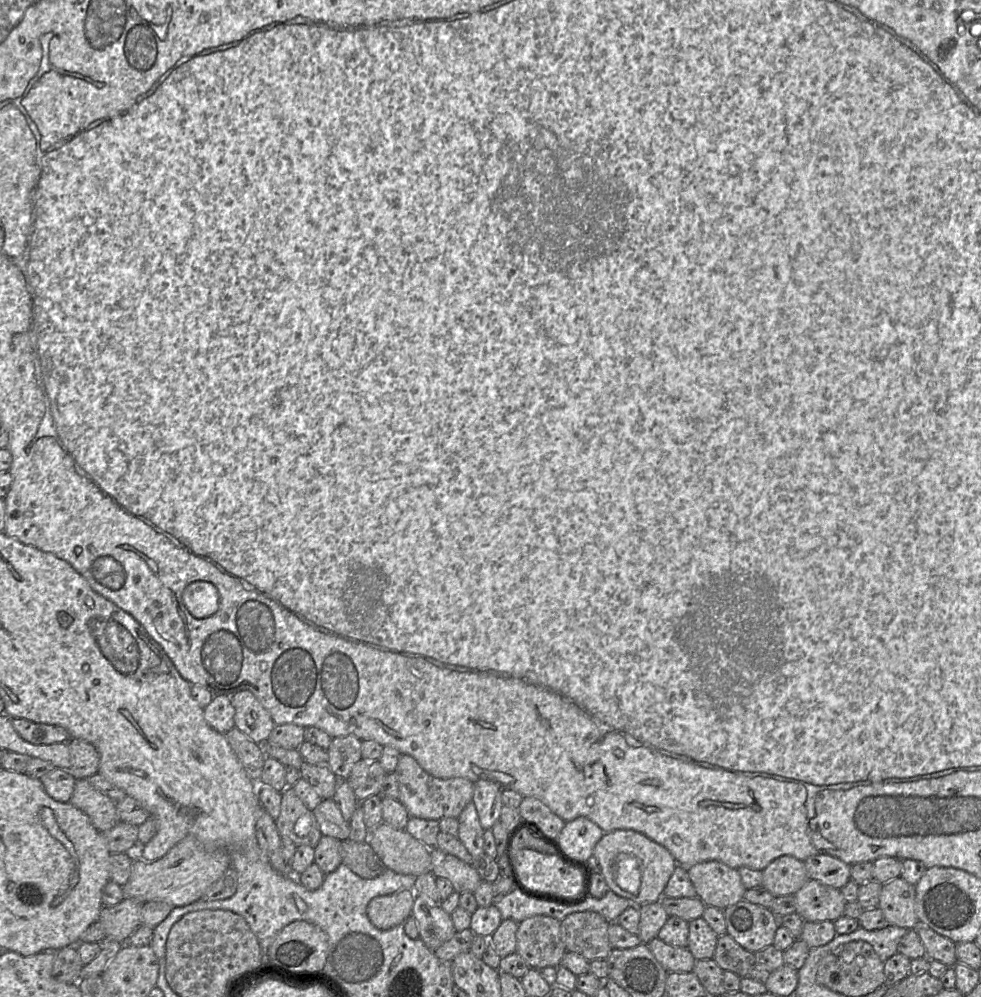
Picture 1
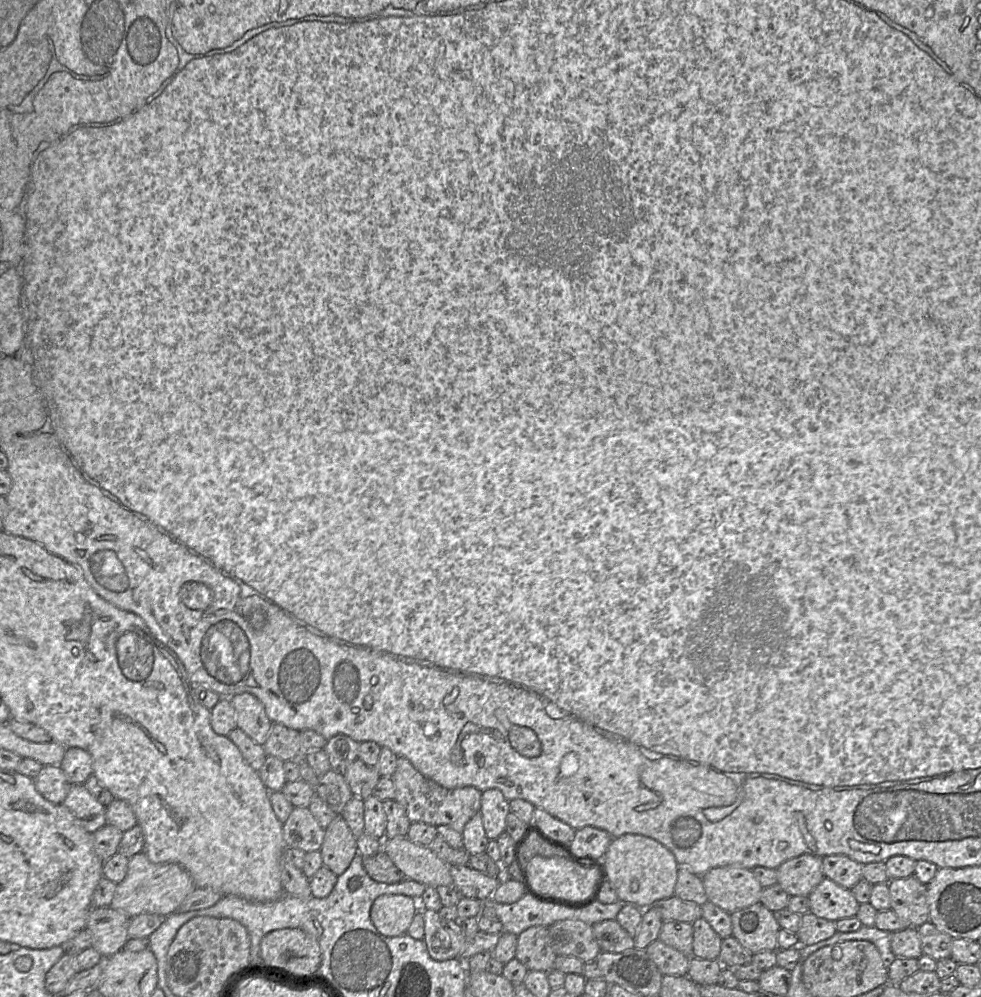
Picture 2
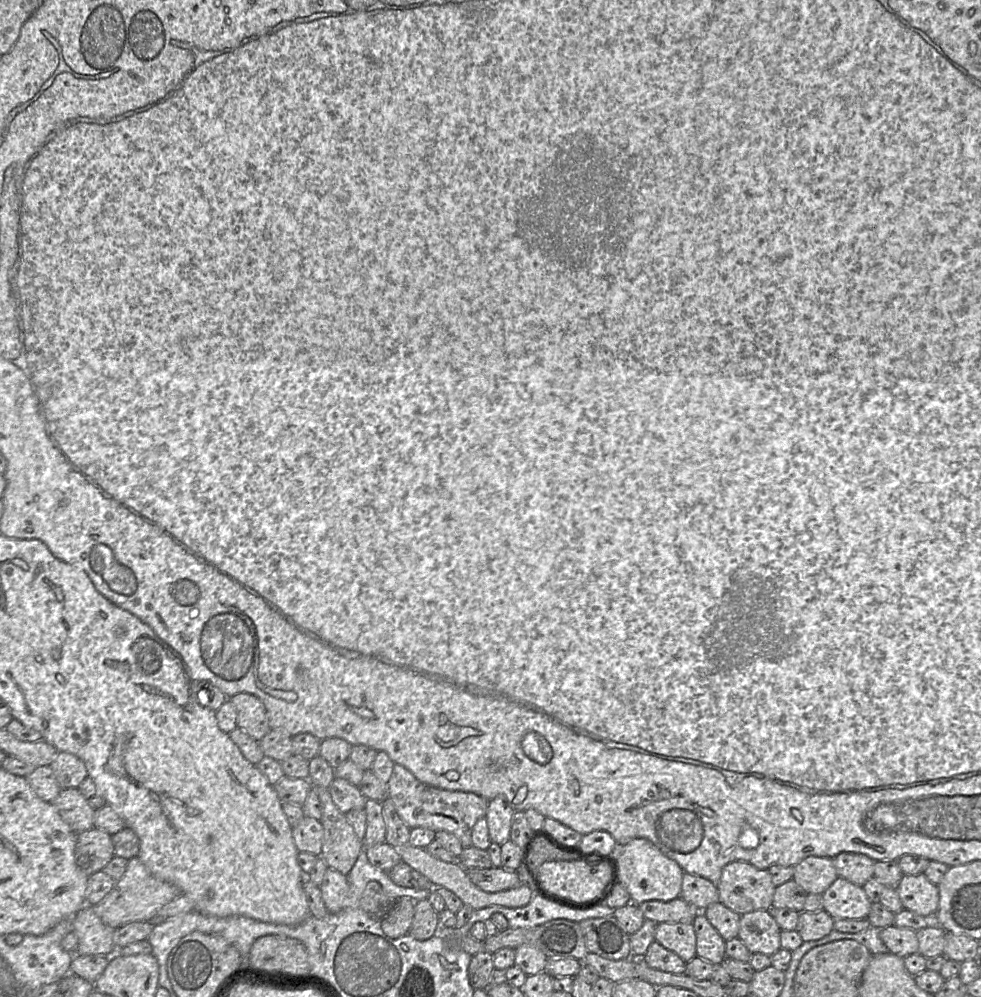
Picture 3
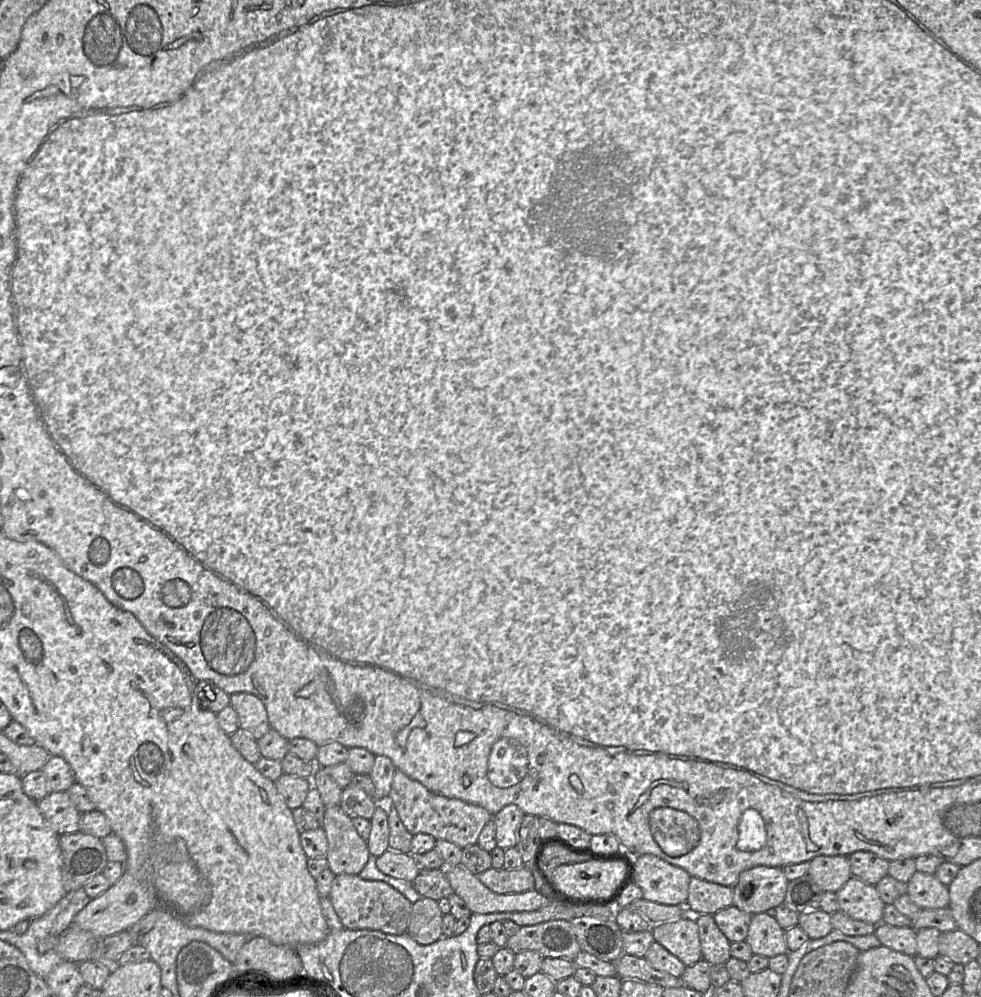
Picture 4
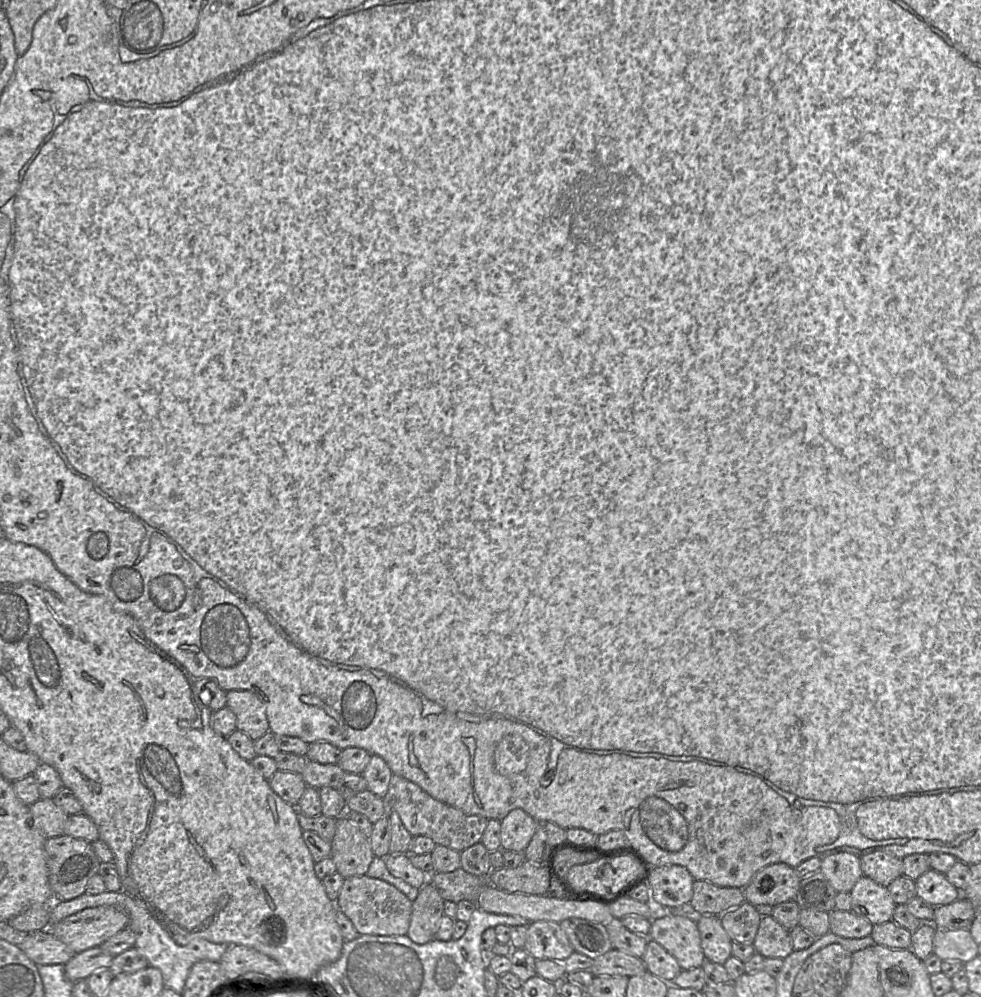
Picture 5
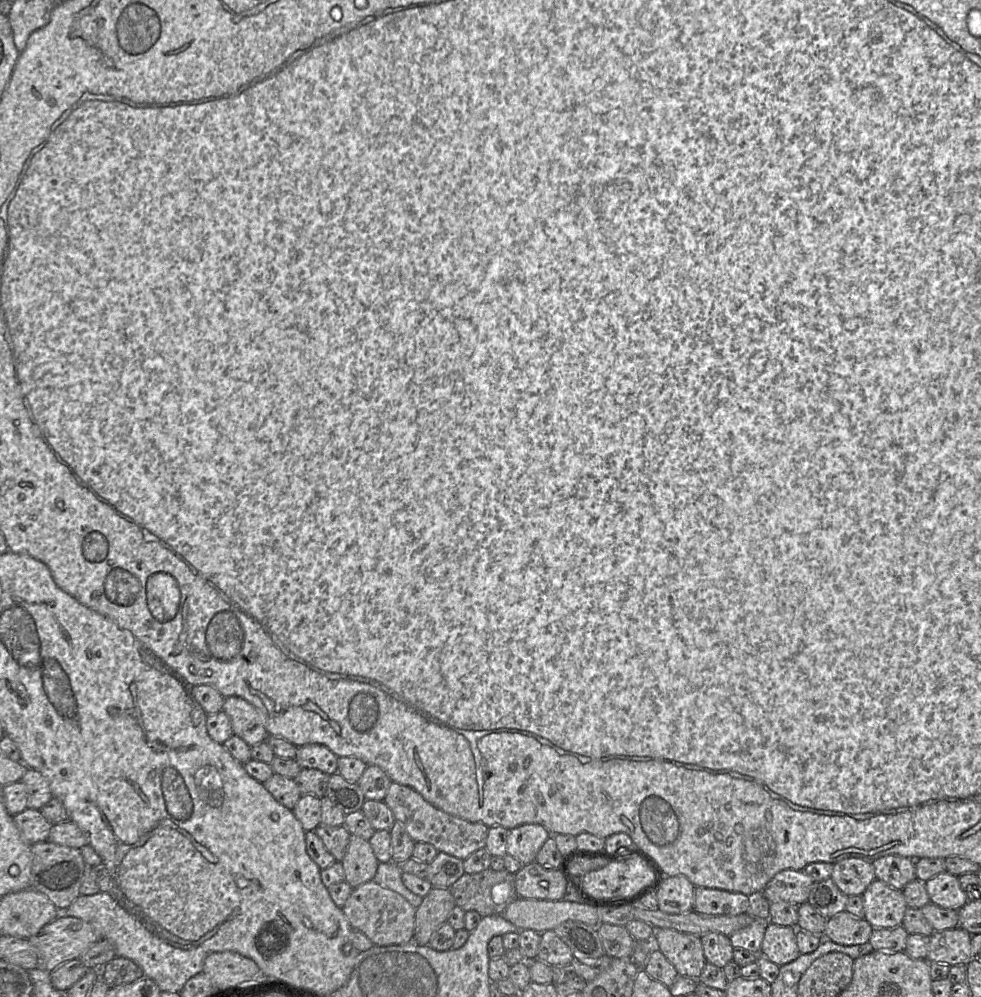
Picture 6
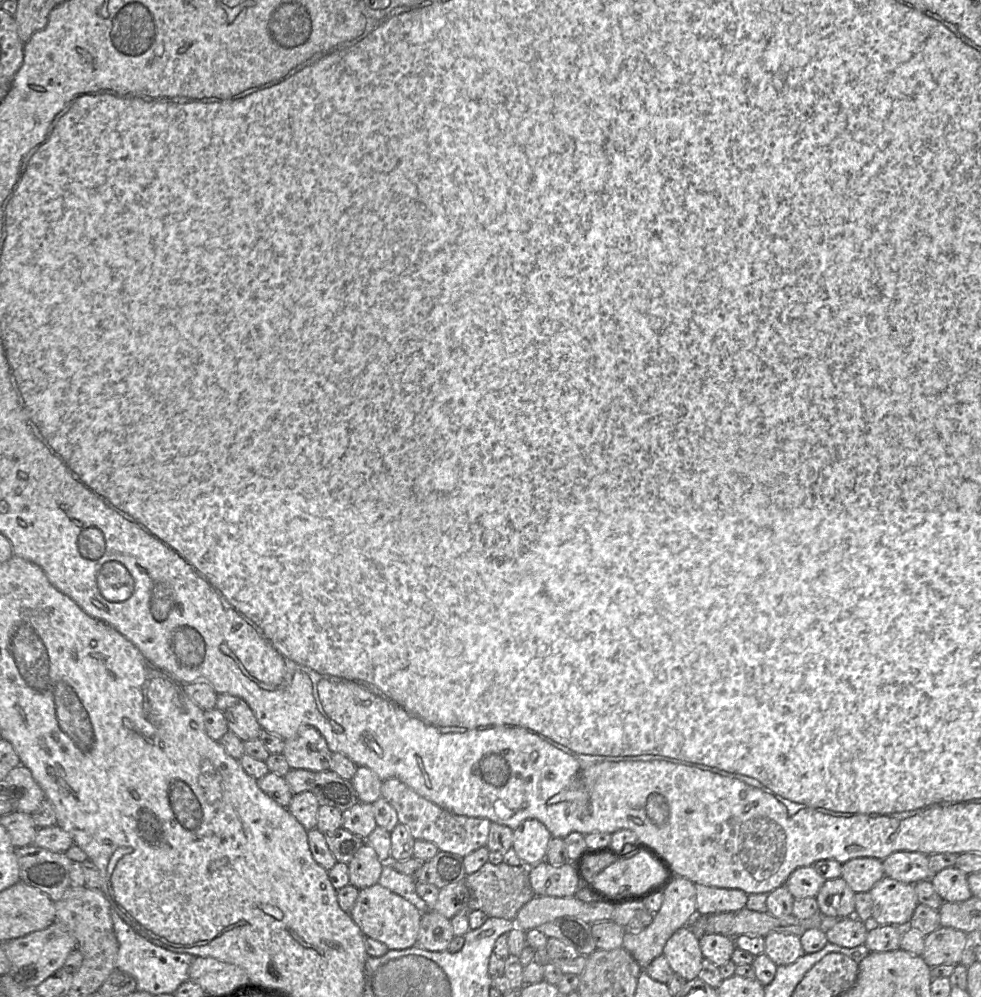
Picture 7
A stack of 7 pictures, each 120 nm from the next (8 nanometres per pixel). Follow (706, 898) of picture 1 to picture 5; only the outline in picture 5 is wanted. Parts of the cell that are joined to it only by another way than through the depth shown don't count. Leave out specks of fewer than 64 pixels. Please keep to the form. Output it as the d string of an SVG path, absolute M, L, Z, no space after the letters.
M775 863L759 870L743 889L745 902L758 905L771 905L794 899L800 878L794 868L784 863Z

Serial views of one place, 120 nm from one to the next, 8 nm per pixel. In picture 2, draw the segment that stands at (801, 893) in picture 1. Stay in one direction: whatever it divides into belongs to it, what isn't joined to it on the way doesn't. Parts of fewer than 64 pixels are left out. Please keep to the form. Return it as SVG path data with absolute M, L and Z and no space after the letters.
M824 877L808 895L809 912L829 921L856 916L859 902L850 889Z

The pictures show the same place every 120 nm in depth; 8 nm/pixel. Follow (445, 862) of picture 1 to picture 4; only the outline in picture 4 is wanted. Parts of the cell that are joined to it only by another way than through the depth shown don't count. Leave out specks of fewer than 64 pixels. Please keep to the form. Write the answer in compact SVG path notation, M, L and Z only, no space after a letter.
M523 866L519 869L490 869L476 875L491 891L501 894L520 894L535 889L535 878L532 871Z

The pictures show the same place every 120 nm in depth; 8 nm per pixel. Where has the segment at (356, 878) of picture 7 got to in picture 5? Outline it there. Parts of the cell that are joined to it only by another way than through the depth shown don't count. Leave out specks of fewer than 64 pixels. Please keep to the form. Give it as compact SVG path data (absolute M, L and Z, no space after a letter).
M347 815L336 819L336 832L331 841L331 858L344 878L365 875L373 861L370 838Z

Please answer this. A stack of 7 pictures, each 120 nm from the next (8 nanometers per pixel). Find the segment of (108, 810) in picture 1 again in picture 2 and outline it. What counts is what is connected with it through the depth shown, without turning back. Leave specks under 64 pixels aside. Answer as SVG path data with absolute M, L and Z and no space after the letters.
M72 784L62 804L79 819L90 833L94 833L107 823L106 807L88 791L84 784Z

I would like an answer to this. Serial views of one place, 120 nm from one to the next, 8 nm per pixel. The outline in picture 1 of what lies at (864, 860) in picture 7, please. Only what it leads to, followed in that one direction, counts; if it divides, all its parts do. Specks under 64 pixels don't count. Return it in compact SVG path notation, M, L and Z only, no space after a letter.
M781 856L762 870L761 887L774 897L781 897L794 895L807 881L804 861Z

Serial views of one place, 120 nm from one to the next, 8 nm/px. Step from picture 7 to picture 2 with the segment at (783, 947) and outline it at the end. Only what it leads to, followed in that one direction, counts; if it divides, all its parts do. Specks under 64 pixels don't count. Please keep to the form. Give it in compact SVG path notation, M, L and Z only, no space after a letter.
M761 903L732 913L731 923L732 936L751 954L779 950L777 913Z

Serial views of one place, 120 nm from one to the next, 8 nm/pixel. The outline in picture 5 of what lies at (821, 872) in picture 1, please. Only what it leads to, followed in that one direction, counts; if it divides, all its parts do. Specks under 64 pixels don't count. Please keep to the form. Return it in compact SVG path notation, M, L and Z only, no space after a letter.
M884 851L866 853L860 862L863 876L884 887L903 875L903 860Z

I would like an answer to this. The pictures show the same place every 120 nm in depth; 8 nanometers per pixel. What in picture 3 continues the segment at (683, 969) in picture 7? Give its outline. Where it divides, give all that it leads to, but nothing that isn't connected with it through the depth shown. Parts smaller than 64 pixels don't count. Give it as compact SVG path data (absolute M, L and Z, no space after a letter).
M658 923L655 941L678 955L685 963L696 957L696 936L692 923Z

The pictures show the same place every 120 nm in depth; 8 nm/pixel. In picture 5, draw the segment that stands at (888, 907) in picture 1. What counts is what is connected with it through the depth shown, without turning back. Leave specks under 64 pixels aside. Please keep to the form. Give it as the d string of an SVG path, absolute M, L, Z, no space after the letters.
M928 870L916 883L916 897L921 898L933 907L950 904L961 897L961 892L953 886L945 874Z

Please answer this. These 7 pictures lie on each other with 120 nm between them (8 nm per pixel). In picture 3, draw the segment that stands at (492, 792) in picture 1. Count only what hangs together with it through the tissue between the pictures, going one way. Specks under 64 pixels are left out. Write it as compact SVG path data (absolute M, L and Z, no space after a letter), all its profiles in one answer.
M497 796L488 802L486 820L491 842L502 845L510 840L512 818L515 810L505 796Z

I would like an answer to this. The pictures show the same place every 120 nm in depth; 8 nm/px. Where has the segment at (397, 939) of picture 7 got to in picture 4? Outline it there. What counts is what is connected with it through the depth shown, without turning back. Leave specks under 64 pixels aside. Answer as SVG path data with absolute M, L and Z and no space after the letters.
M339 874L332 882L329 899L346 929L377 930L392 935L407 931L413 903L383 881L364 880L359 875Z

